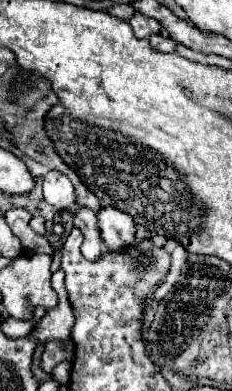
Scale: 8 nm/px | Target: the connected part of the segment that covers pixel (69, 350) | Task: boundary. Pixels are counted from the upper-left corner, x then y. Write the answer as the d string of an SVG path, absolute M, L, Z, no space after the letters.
M57 339L57 341L47 341L43 357L41 357L41 367L51 373L55 369L55 365L59 365L61 361L73 363L73 341L67 339Z

